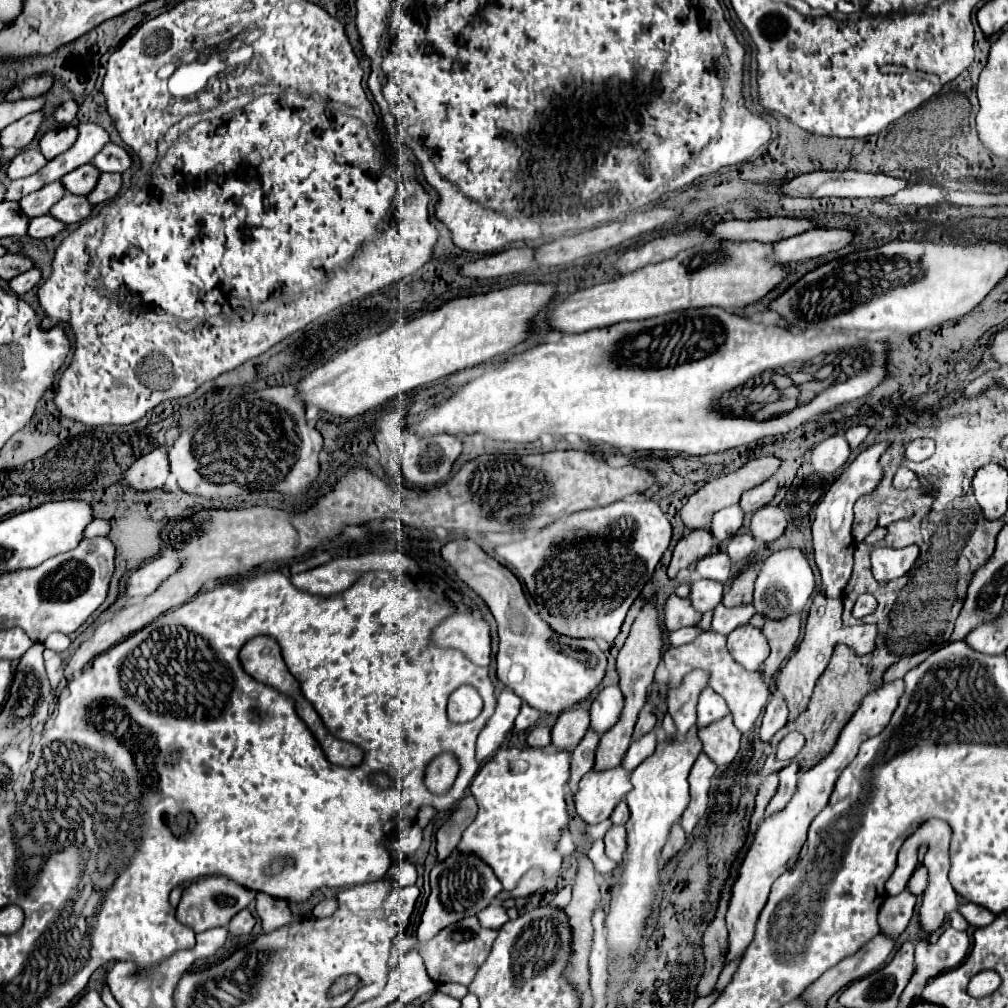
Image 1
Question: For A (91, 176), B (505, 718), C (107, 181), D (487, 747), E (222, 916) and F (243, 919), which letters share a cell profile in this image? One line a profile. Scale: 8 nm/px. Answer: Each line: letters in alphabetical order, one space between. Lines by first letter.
A
B D
C
E
F

